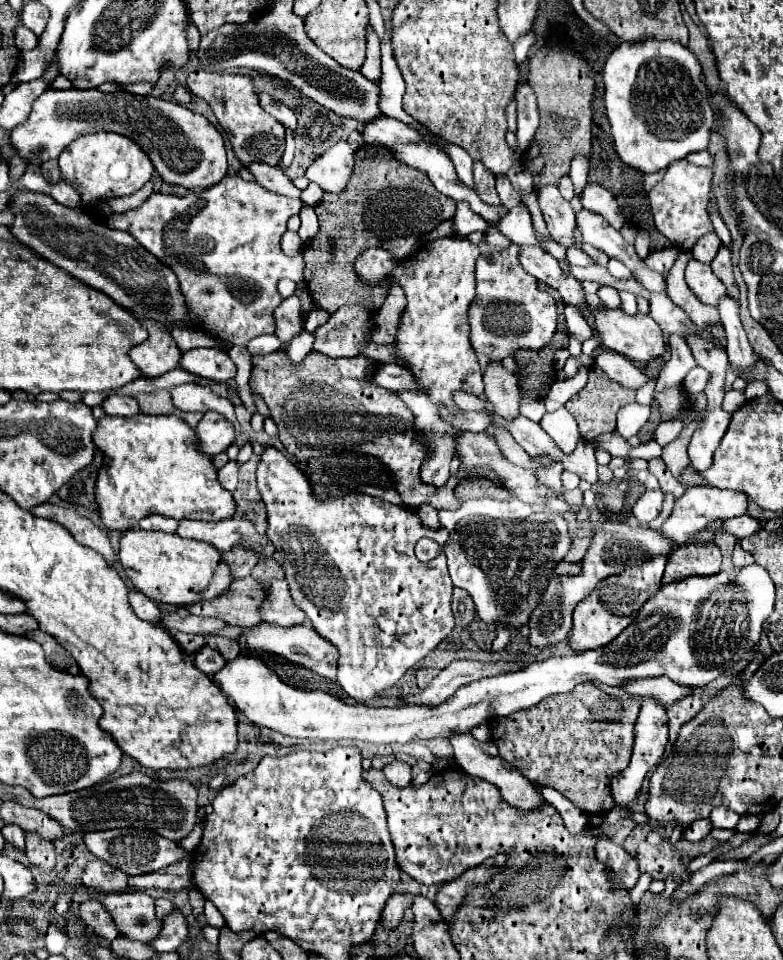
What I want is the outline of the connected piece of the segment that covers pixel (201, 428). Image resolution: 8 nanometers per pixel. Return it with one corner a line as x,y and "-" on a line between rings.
216,412
204,414
204,418
196,428
196,434
200,440
200,452
208,456
216,456
224,452
236,440
232,422
228,422
222,414
216,414

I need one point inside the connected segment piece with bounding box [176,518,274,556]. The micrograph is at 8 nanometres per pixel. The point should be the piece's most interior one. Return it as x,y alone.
223,535

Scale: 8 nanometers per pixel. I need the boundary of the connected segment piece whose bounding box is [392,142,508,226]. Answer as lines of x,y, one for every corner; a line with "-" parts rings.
430,142
396,144
396,146
392,146
392,154
394,154
400,162
404,162
406,166
412,166
412,168
416,168
416,170
424,170
424,174
428,174
430,182
436,186
438,192
442,192
442,194
446,194
446,196
458,200
458,202
460,202
460,200
466,200
472,208
476,208
476,212
478,212
488,224
496,226
496,224
506,216
508,210
504,210
502,204
500,204
500,206
488,206
486,202
482,202
482,200
478,198
478,194
476,194
474,190
470,190
468,186
464,186
464,184
458,180
458,176
456,176
456,172
454,172
454,166
452,166
452,162
450,162
450,158
448,158
436,144
430,144

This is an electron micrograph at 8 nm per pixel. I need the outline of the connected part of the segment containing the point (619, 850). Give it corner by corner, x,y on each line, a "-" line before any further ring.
598,840
596,858
610,870
612,890
634,888
634,884
638,882
640,870
634,856
630,856
622,846
610,840

